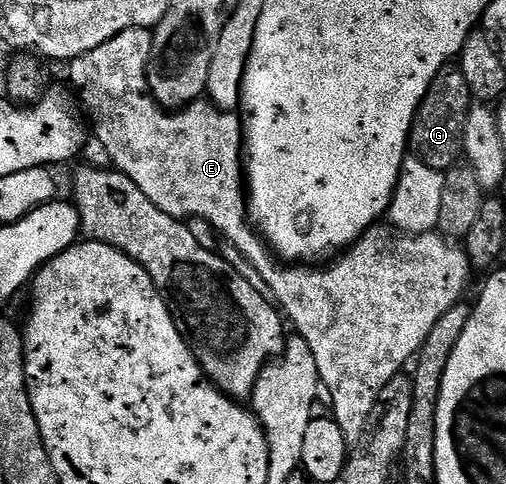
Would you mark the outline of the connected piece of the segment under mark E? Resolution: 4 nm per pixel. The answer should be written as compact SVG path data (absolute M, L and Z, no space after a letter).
M151 29L121 31L121 35L109 39L109 43L101 43L101 47L92 53L76 57L70 62L70 84L82 108L89 111L93 136L105 143L105 151L109 151L111 156L111 165L133 179L133 183L137 183L137 187L141 187L141 191L145 191L148 199L161 207L161 211L180 219L205 219L205 223L212 225L230 248L232 245L255 268L254 276L265 286L290 328L292 325L295 328L292 330L303 337L305 343L309 343L309 351L313 351L313 359L317 359L322 388L331 396L330 412L337 427L341 427L349 443L359 441L377 403L377 395L381 395L385 383L404 372L403 364L407 360L408 364L418 354L425 339L429 339L433 323L437 323L437 319L441 319L449 307L464 300L463 292L473 274L471 260L460 246L459 249L455 246L458 244L438 232L397 235L391 227L372 227L365 230L354 245L340 252L328 269L311 269L315 267L307 263L284 263L249 220L243 158L245 125L240 114L219 108L207 99L194 101L178 111L168 111L158 105L147 87L147 63L151 60L152 36Z

